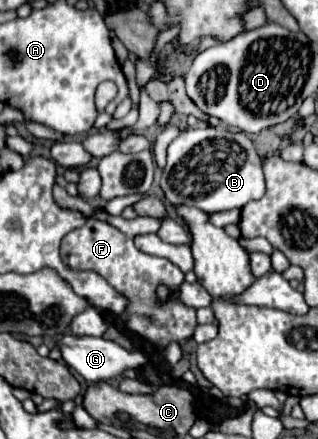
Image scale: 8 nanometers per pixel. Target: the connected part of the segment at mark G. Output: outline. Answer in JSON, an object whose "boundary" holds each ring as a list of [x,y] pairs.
{"boundary":[[[68,334],[60,340],[60,350],[66,364],[74,368],[88,382],[102,382],[102,380],[116,378],[116,376],[122,376],[126,370],[138,370],[148,362],[148,358],[142,352],[126,350],[120,344],[106,338],[78,338]]]}

